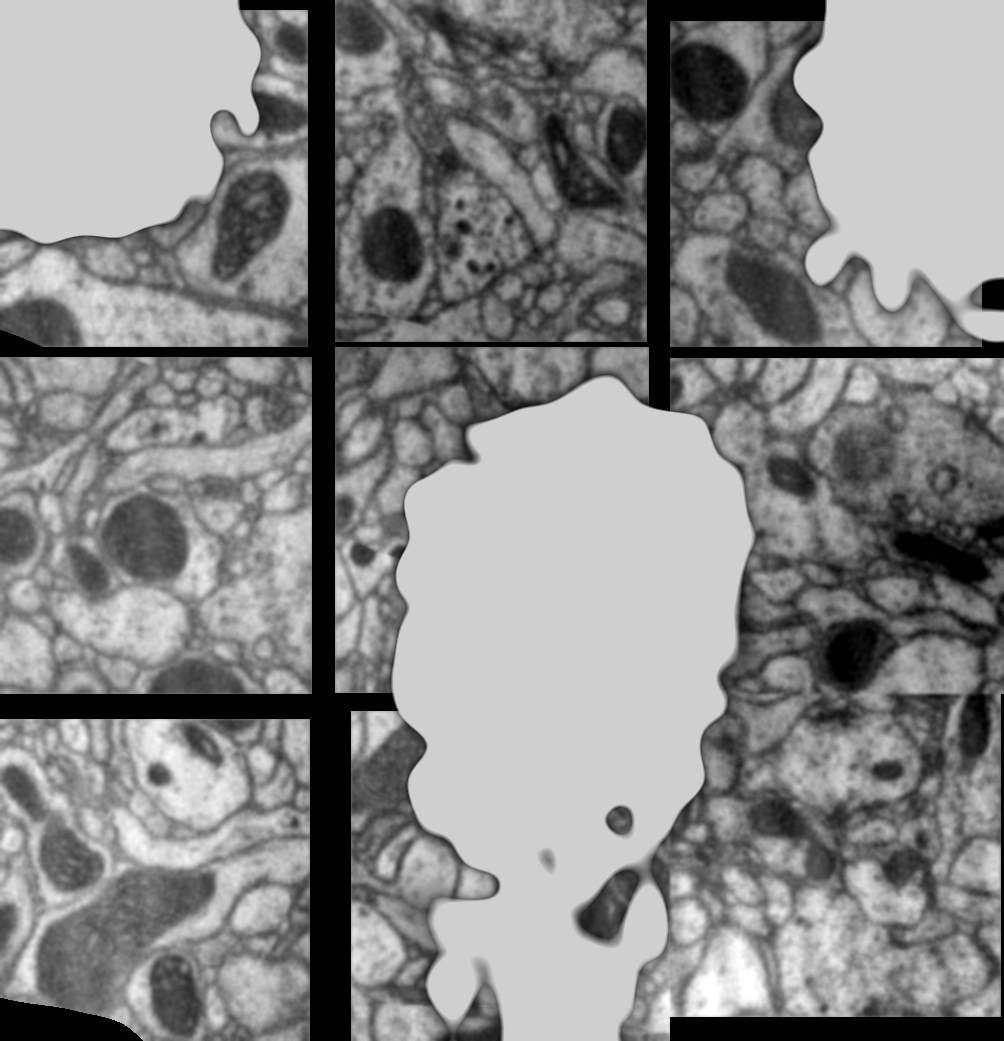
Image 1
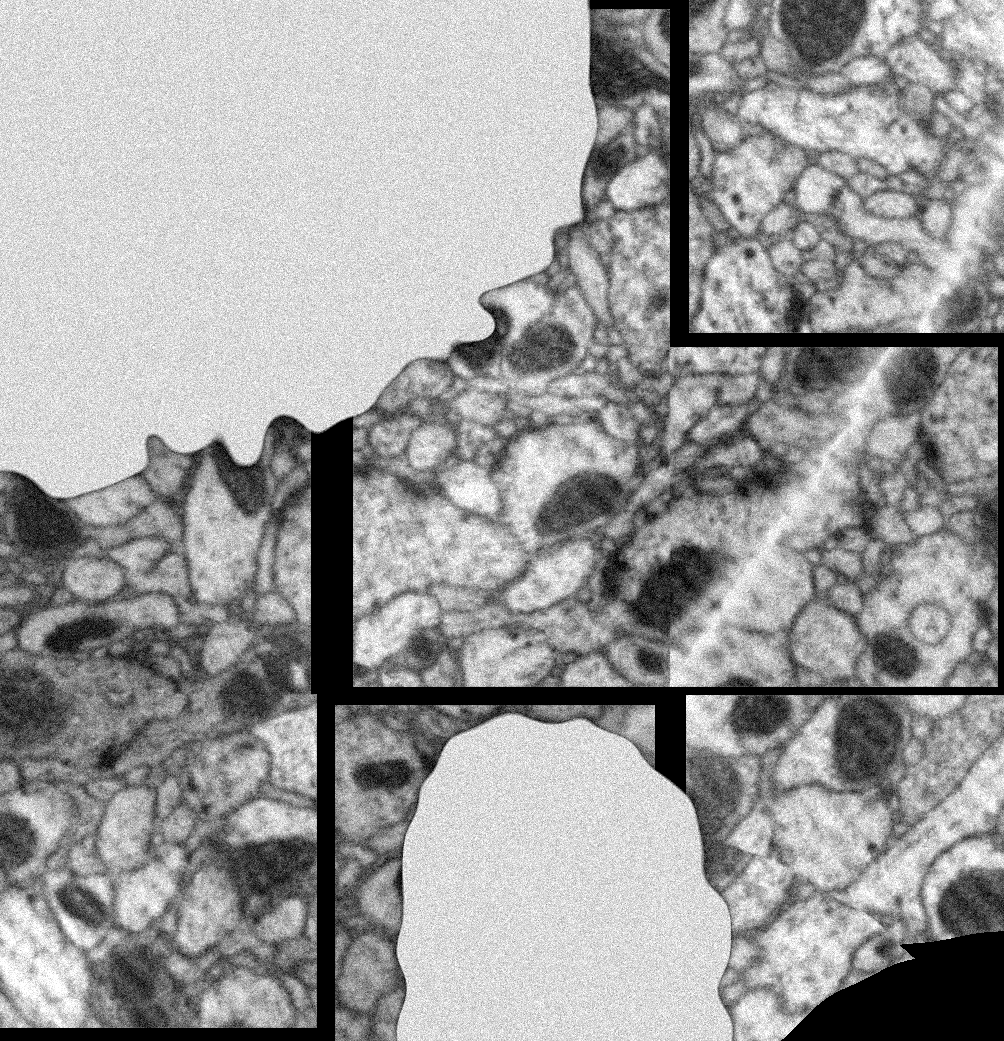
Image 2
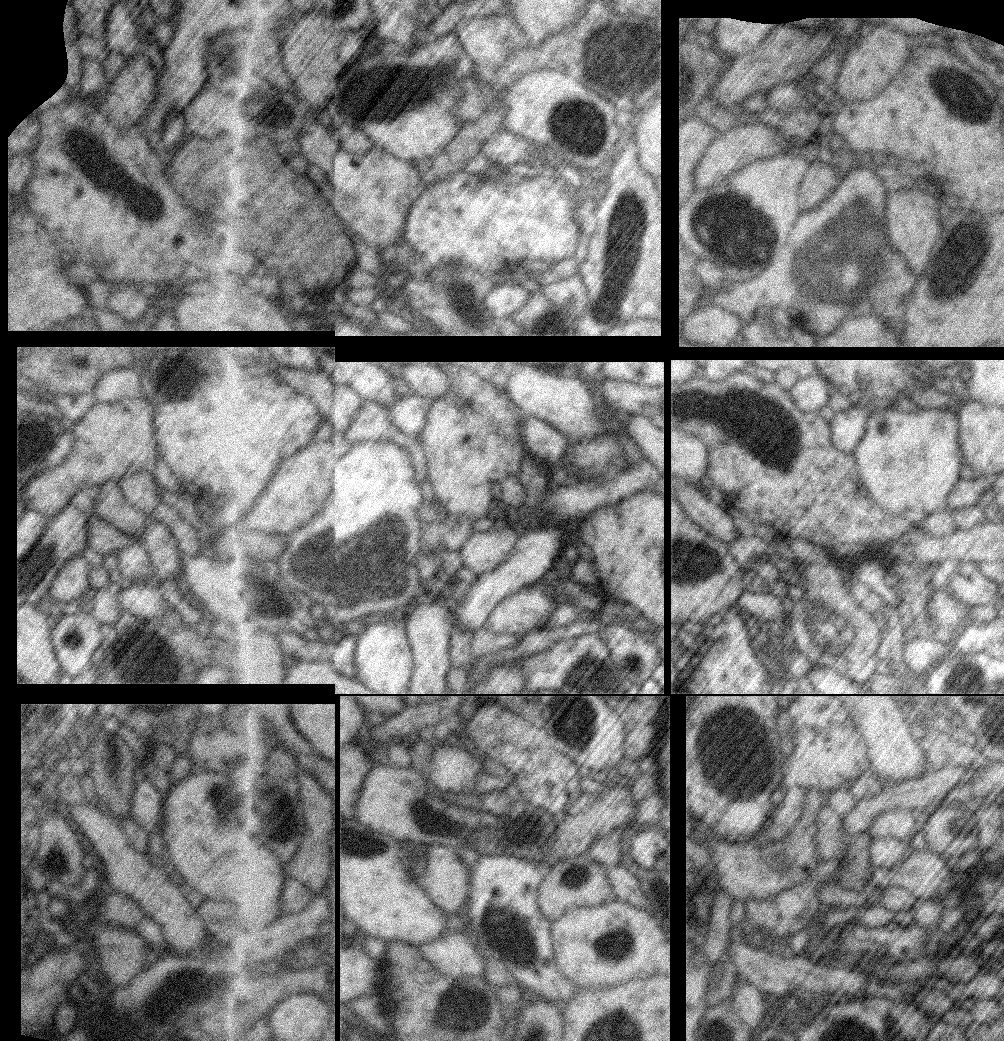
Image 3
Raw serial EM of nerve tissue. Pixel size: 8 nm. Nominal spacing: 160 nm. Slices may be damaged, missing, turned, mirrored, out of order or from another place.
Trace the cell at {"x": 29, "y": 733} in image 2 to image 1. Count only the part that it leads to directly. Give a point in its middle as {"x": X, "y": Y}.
{"x": 872, "y": 467}

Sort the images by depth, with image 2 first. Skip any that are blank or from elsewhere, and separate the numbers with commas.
2, 1, 3

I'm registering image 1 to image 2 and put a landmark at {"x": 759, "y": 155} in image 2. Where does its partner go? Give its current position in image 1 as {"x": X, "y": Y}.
{"x": 102, "y": 387}

